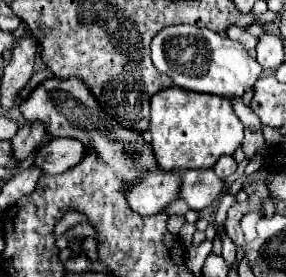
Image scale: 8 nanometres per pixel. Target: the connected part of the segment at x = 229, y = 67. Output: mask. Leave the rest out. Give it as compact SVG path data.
M189 24L163 28L151 42L151 60L155 68L167 74L179 88L219 94L235 100L253 88L263 72L257 60L251 58L239 42L213 30L201 30Z

